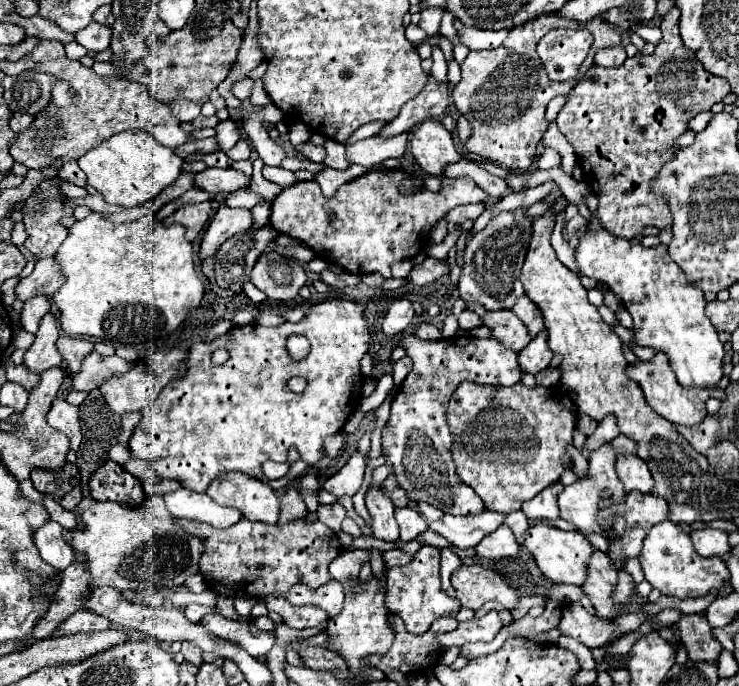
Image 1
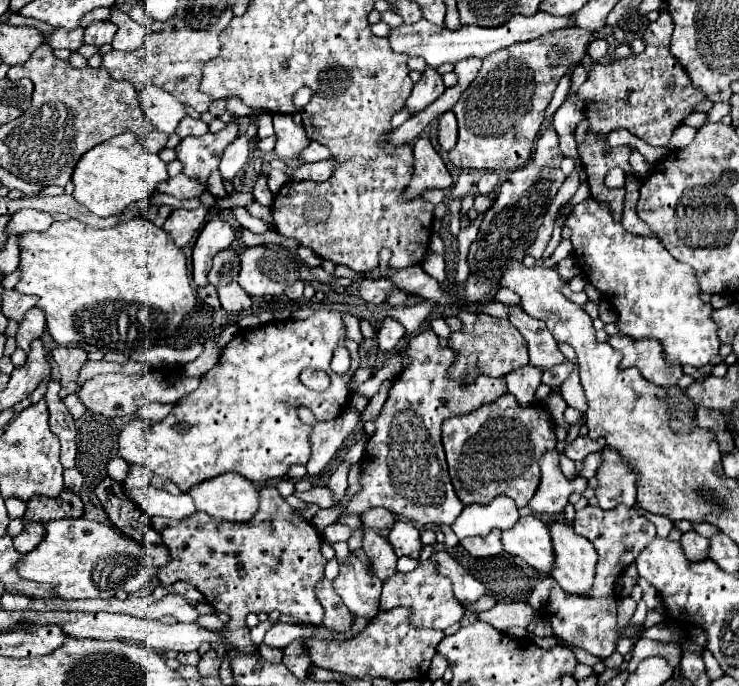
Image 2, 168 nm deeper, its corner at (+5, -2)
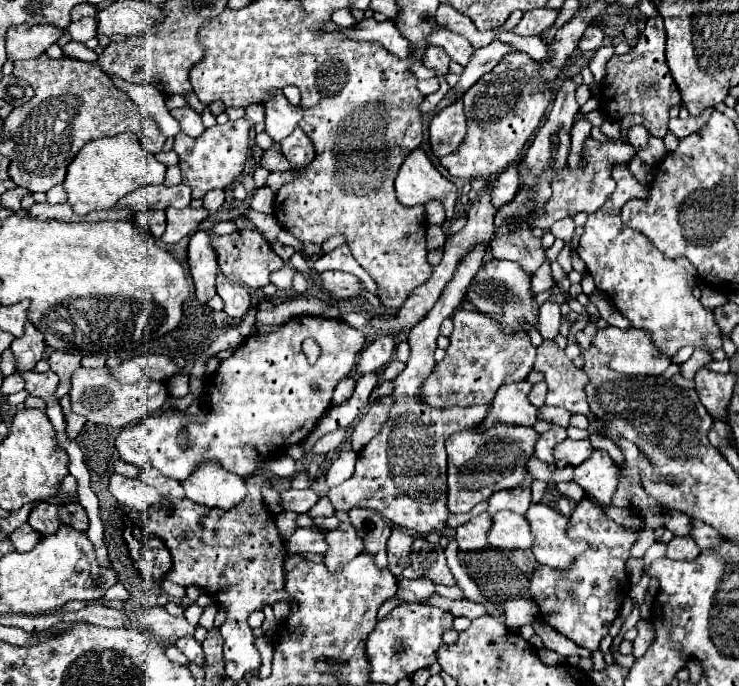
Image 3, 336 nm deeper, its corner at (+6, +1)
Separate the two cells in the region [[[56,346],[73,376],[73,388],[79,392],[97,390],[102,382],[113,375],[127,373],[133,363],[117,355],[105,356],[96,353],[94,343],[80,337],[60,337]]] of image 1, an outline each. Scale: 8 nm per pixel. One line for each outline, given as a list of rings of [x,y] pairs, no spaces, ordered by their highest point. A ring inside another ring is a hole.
[[[60,337],[56,346],[63,360],[68,364],[72,376],[80,372],[82,361],[94,350],[94,343],[80,337]]]
[[[92,351],[82,361],[80,372],[73,376],[73,388],[79,392],[91,392],[97,390],[102,382],[113,375],[127,373],[133,368],[133,363],[125,361],[117,355],[105,356]]]

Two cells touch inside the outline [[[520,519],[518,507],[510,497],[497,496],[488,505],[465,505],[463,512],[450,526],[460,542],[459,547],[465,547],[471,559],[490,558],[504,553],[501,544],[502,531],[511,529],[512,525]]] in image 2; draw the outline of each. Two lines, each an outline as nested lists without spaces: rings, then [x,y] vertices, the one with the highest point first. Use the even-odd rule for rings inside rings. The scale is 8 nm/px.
[[[497,496],[488,505],[465,505],[450,526],[459,542],[471,537],[485,537],[493,529],[505,531],[520,519],[518,507],[510,497]]]
[[[493,529],[485,537],[476,536],[460,541],[459,547],[465,547],[469,551],[469,555],[473,555],[471,559],[499,556],[504,553],[501,535],[502,531]]]

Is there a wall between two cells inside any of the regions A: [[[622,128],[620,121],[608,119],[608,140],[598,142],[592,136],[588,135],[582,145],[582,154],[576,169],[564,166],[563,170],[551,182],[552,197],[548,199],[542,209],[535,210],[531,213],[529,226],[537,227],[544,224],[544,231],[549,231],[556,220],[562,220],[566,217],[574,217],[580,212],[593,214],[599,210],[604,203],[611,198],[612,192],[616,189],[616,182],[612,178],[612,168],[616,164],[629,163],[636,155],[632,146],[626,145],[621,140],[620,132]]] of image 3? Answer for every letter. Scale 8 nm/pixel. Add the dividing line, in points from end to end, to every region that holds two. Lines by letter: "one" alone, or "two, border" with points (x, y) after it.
A: one

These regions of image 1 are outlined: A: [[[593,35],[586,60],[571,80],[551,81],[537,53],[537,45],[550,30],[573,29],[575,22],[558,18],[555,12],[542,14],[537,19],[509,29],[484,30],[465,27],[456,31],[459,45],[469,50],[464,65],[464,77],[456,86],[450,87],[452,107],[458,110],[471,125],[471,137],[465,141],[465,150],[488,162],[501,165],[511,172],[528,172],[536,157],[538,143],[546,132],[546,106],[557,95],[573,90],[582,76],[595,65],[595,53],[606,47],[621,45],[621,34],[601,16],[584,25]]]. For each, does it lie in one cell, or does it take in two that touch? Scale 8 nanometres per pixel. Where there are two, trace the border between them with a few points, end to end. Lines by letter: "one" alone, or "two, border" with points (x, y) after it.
A: two, border (509, 30), (504, 41), (499, 46), (469, 52)

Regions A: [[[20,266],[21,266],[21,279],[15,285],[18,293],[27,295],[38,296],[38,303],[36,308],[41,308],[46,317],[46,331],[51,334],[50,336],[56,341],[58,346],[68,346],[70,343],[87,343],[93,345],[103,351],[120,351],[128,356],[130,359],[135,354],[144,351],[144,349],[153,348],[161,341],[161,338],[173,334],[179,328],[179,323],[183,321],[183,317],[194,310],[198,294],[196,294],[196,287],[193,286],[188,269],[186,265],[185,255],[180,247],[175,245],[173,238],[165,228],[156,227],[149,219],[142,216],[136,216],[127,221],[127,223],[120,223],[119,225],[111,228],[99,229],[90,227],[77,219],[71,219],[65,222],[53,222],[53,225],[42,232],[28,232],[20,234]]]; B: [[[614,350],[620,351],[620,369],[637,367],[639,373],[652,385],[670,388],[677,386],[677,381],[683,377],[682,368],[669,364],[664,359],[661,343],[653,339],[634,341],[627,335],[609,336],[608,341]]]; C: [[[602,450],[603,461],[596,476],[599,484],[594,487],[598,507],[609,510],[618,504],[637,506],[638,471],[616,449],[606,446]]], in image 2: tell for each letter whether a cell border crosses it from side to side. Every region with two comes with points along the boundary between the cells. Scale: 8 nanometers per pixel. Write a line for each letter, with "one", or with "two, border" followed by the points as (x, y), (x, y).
A: one
B: one
C: one

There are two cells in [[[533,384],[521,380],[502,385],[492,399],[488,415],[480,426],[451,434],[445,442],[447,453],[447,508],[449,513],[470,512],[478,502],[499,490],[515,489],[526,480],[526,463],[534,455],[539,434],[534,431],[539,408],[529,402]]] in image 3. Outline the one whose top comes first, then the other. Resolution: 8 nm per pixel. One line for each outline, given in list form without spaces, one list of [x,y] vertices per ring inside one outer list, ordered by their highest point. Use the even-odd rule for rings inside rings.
[[[527,380],[502,385],[492,399],[490,410],[484,417],[480,430],[493,429],[498,424],[533,427],[539,408],[530,404],[528,400],[532,387],[533,384],[529,384]]]
[[[498,424],[493,429],[485,431],[480,430],[480,426],[476,426],[471,430],[451,434],[445,442],[447,453],[447,508],[449,513],[462,514],[470,512],[478,502],[490,499],[490,496],[495,492],[515,489],[516,486],[523,485],[523,481],[529,475],[526,463],[534,455],[538,438],[539,434],[534,431],[533,427],[508,426],[504,424]]]

